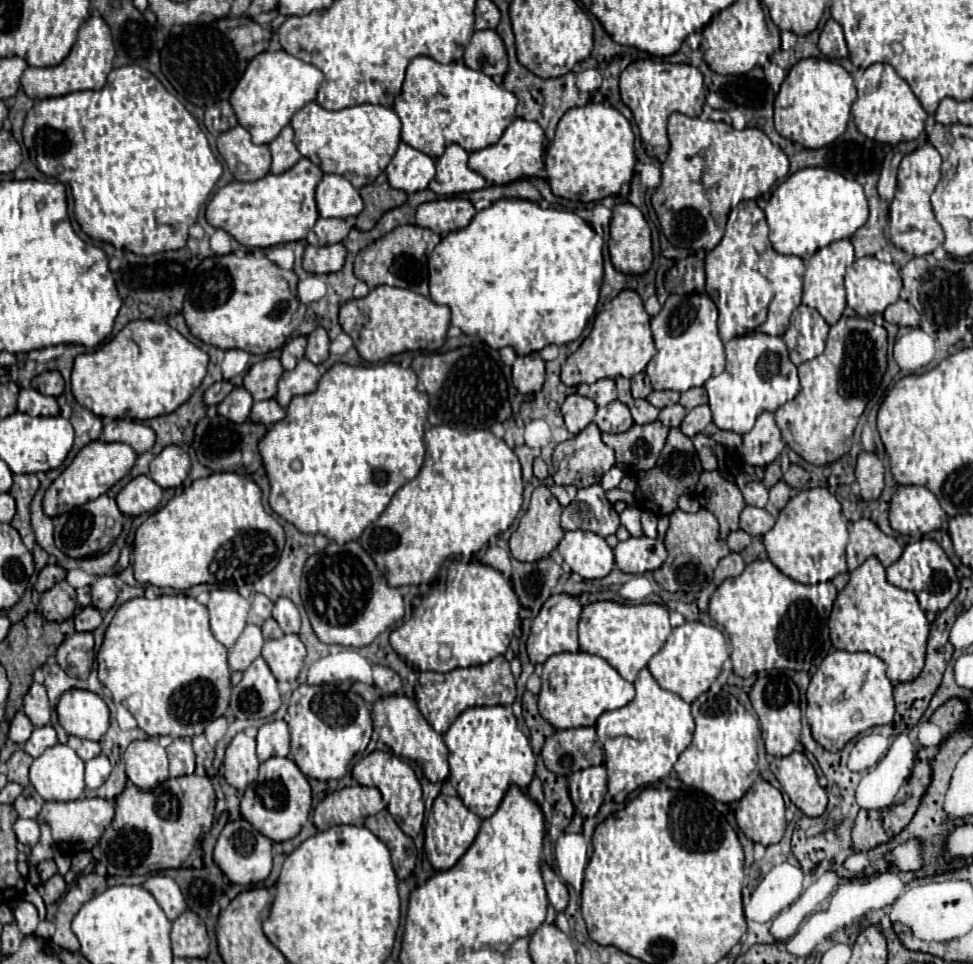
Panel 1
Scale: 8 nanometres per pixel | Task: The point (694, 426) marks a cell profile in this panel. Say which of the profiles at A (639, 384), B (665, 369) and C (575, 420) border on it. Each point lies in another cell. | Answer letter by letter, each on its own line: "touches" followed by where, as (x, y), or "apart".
A: apart
B: apart
C: apart

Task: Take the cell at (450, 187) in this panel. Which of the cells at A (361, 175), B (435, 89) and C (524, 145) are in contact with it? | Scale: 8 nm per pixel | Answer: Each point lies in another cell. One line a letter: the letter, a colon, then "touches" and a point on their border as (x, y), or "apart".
A: apart
B: touches (453, 143)
C: touches (475, 170)

